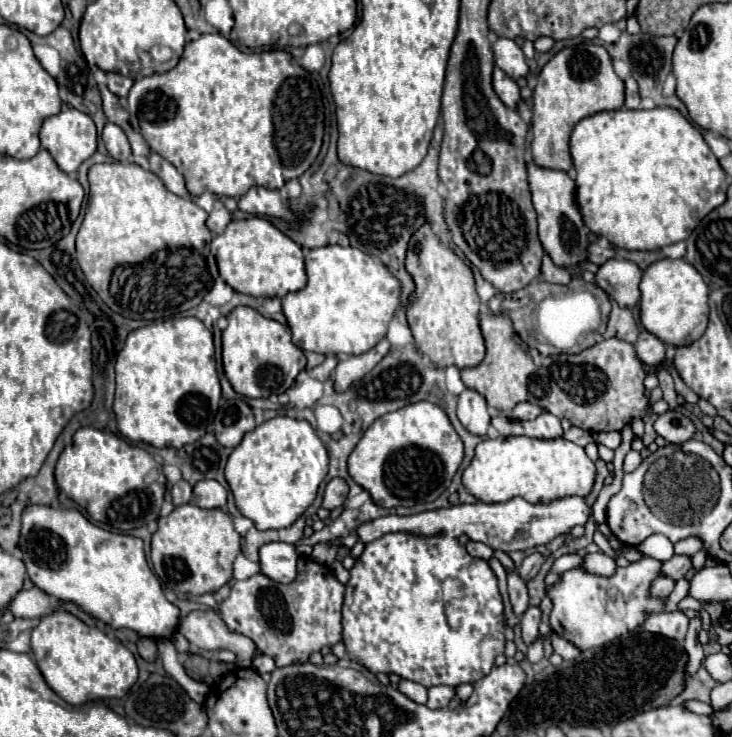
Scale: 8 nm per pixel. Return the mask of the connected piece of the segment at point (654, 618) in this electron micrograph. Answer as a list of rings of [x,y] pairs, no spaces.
[[[651,612],[647,616],[647,620],[643,622],[643,628],[647,632],[655,632],[655,634],[663,634],[667,638],[673,640],[683,640],[687,634],[687,626],[689,626],[689,618],[681,612]]]

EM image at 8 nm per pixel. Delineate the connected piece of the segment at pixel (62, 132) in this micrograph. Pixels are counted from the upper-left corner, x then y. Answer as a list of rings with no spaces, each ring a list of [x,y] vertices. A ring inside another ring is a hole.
[[[65,108],[59,114],[47,118],[41,126],[39,138],[41,138],[41,146],[53,156],[57,166],[67,174],[77,172],[77,168],[97,150],[95,122],[91,120],[91,116],[87,116],[75,108]]]

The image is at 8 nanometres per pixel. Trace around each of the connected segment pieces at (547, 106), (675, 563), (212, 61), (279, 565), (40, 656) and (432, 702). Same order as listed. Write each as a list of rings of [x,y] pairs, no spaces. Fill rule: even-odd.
[[[583,40],[577,46],[559,50],[541,70],[533,90],[533,162],[543,168],[571,170],[569,136],[575,124],[595,112],[619,110],[625,102],[625,84],[613,70],[611,56],[603,46]]]
[[[675,554],[671,560],[667,560],[663,564],[661,574],[671,576],[673,580],[679,580],[679,578],[683,578],[691,570],[691,566],[693,566],[691,564],[691,556],[679,556],[679,554]]]
[[[217,32],[201,34],[197,40],[185,44],[185,52],[173,70],[169,70],[165,74],[151,74],[151,76],[137,78],[129,90],[129,108],[137,116],[141,134],[147,140],[147,144],[151,146],[151,150],[161,154],[165,160],[169,160],[185,176],[185,184],[187,184],[187,190],[191,196],[199,196],[203,192],[213,192],[217,196],[239,198],[253,186],[265,186],[265,188],[273,188],[273,190],[283,188],[283,184],[287,180],[299,178],[313,164],[313,160],[319,154],[321,138],[323,138],[323,102],[321,102],[321,94],[319,94],[319,86],[317,86],[315,78],[307,70],[303,70],[289,52],[269,50],[269,52],[259,52],[259,54],[255,54],[255,52],[245,54],[245,52],[239,52],[227,38],[223,38]]]
[[[271,542],[259,550],[261,572],[275,582],[289,584],[297,576],[297,550],[285,542]]]
[[[55,610],[41,618],[31,636],[31,650],[47,684],[73,706],[89,700],[123,698],[137,682],[135,656],[121,642],[111,640],[99,628],[87,626],[67,610]]]
[[[433,686],[433,688],[429,688],[427,706],[429,708],[447,708],[447,704],[453,696],[455,696],[455,688],[451,688],[451,686]]]

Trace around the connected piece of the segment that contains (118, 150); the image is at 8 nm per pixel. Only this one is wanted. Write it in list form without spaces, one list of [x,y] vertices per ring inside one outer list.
[[[107,122],[105,128],[103,128],[103,134],[101,134],[109,154],[119,160],[119,162],[129,162],[129,156],[131,156],[131,148],[129,148],[129,142],[127,142],[127,136],[125,132],[113,124],[113,122]]]

